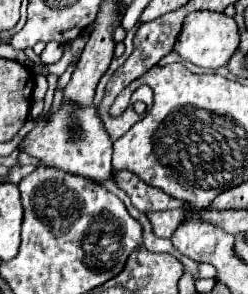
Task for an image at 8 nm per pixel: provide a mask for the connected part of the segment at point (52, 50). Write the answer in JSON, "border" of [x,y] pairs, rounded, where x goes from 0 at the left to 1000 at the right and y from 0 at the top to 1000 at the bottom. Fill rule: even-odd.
{"border":[[[206,139],[206,146],[190,146],[190,160],[165,180],[165,207],[173,214],[230,214],[246,201],[246,187],[254,187],[254,153]]]}

